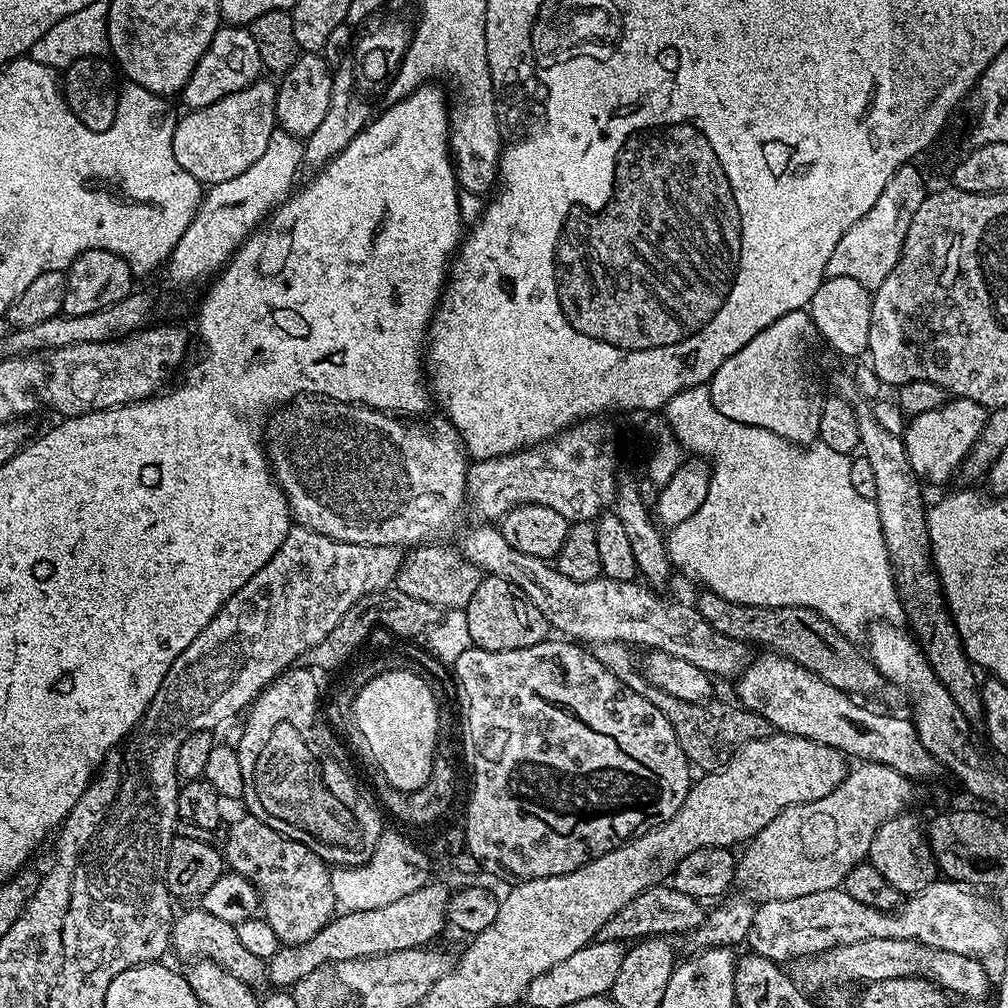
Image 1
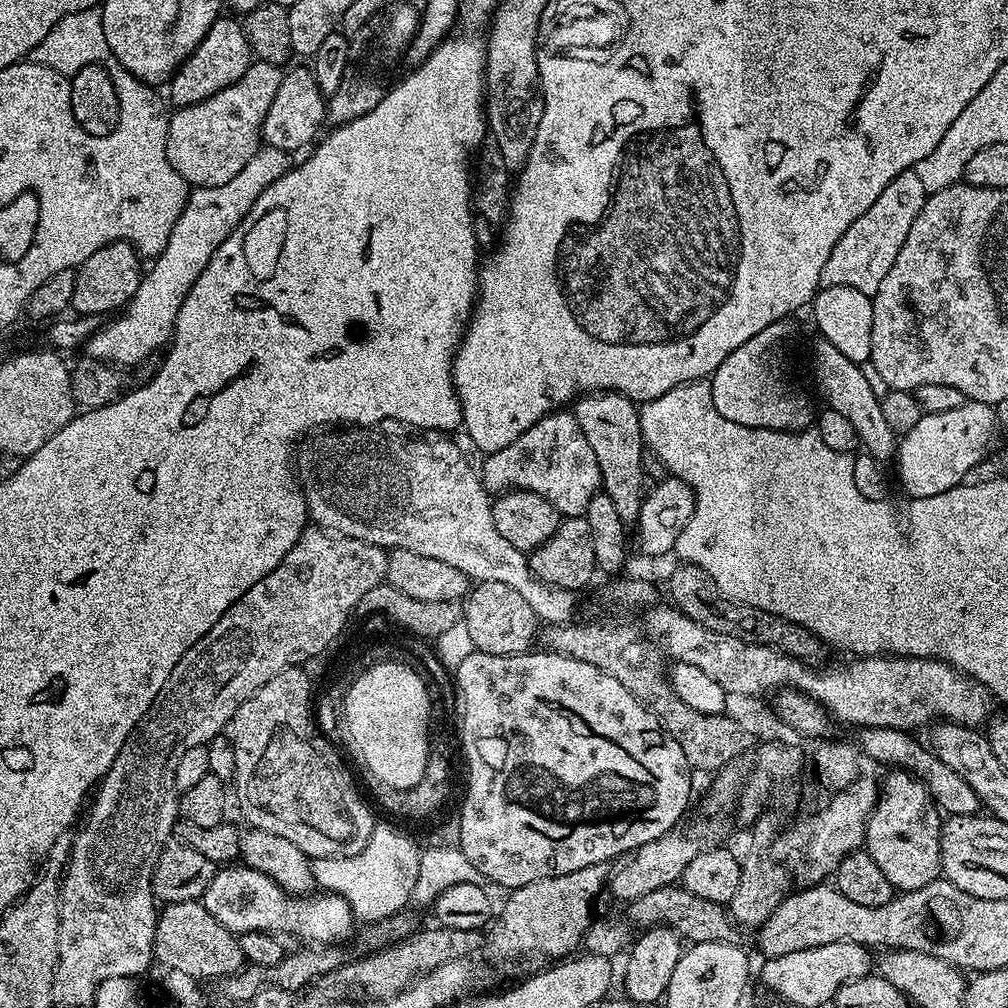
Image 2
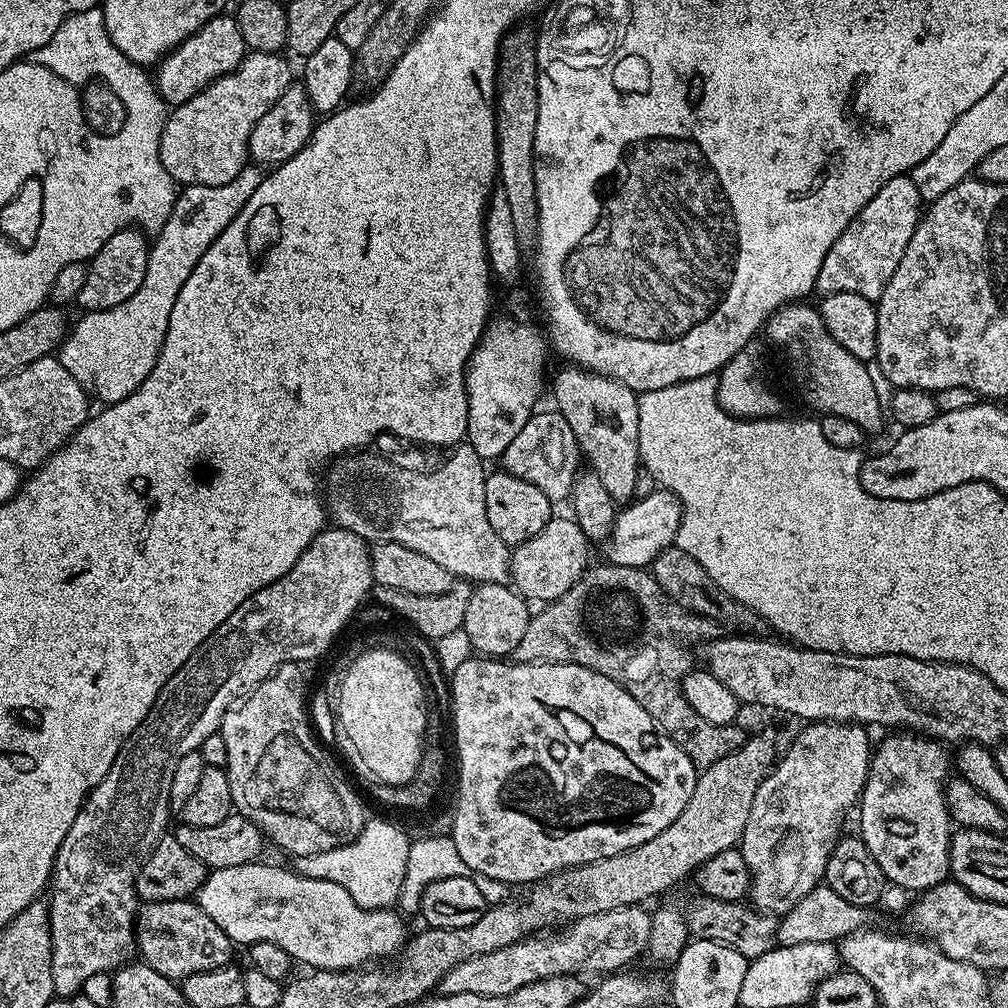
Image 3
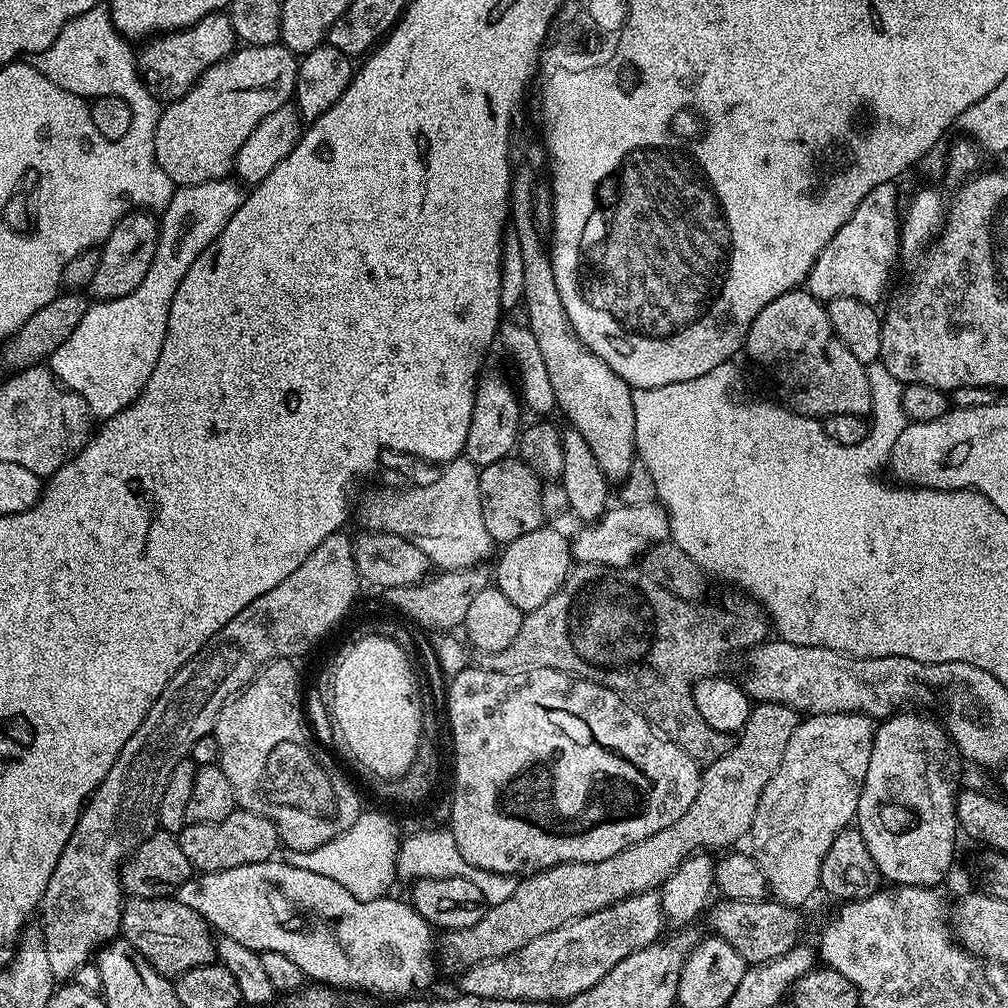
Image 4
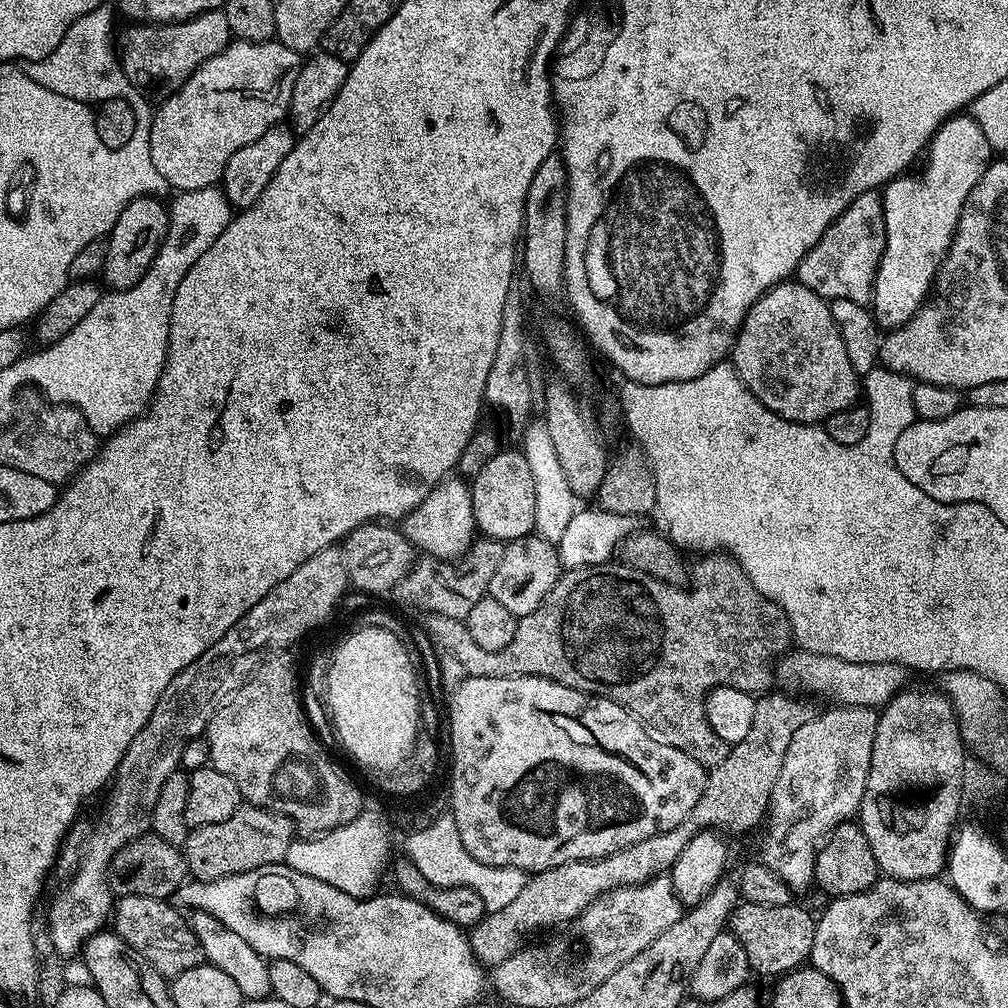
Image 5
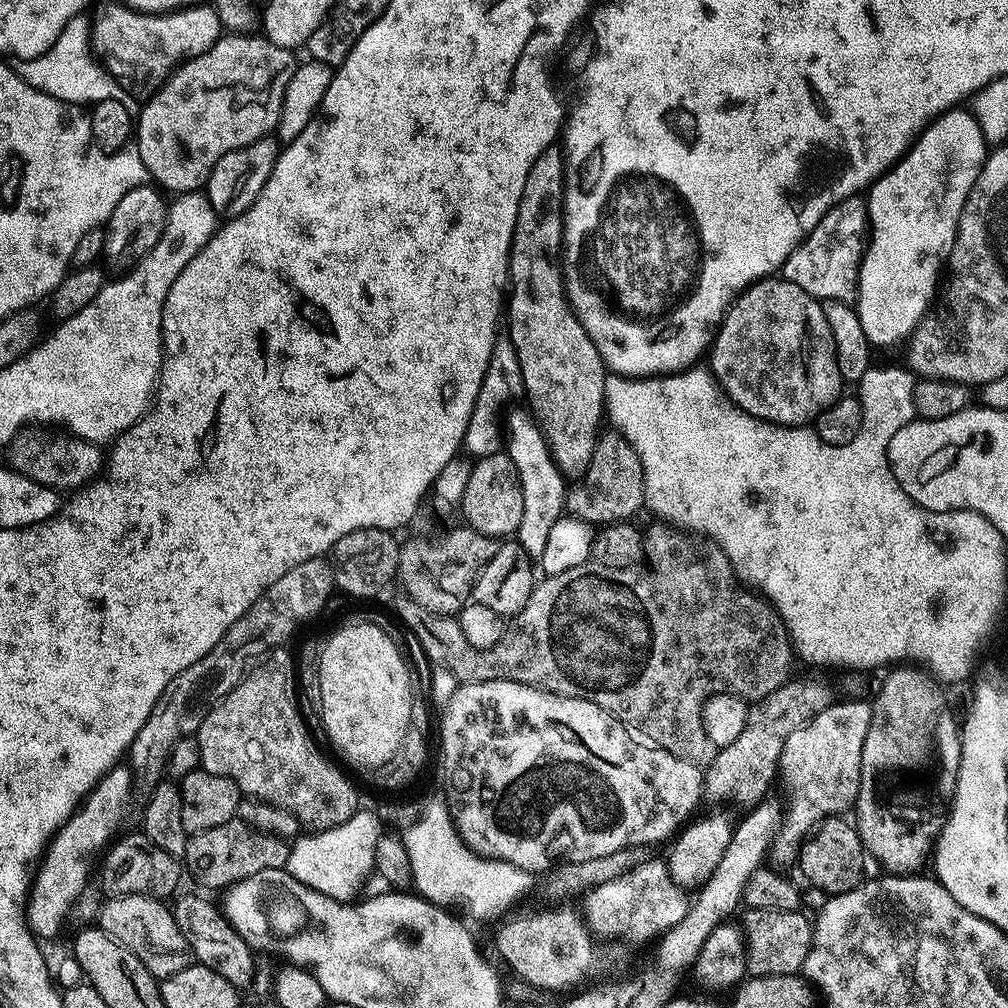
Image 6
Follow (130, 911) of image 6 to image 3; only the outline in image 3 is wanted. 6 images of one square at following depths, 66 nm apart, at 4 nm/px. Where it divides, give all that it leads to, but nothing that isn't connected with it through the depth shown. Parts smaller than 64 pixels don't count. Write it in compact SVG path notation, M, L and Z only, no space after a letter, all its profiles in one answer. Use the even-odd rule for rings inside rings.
M191 899L145 903L136 913L135 930L136 948L139 955L144 955L143 963L173 982L183 981L190 974L218 970L234 960L232 939Z

